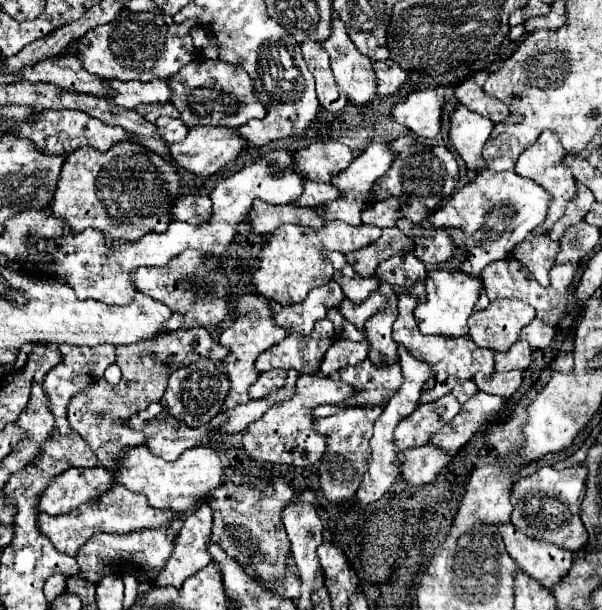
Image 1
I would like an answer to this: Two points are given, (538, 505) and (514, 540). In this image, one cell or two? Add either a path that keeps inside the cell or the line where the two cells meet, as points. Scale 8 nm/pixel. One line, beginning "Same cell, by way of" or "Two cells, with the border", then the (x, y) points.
Two cells, with the border (510, 523), (533, 540), (547, 541), (548, 543), (556, 544), (559, 548), (564, 548), (574, 553)

